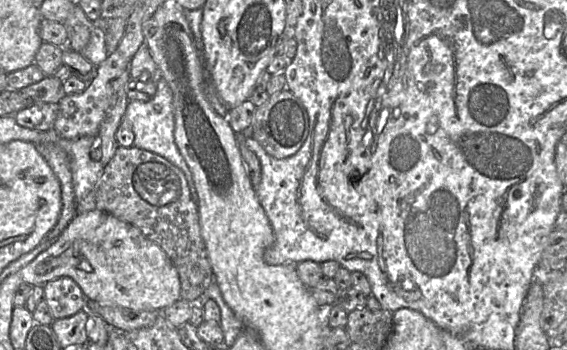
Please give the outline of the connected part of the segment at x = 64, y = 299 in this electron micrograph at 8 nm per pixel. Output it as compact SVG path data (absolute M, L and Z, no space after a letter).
M59 277L43 285L44 299L55 319L71 317L88 309L88 300L79 285L69 277Z

